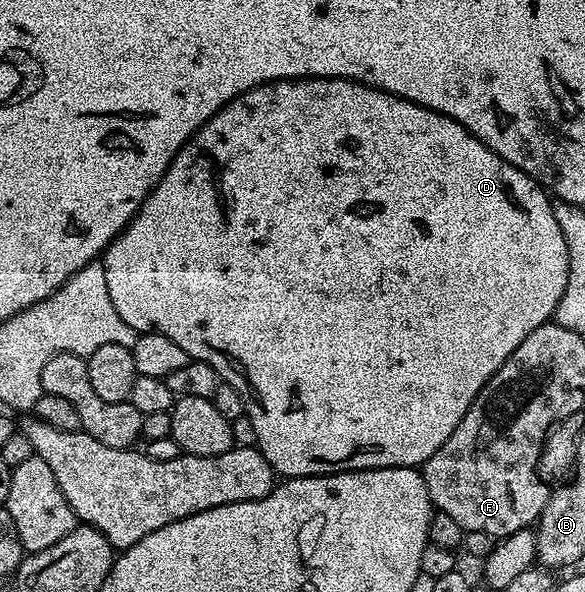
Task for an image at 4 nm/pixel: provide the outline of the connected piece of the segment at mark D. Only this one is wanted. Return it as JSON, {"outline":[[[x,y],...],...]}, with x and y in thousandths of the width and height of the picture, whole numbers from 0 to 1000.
{"outline":[[[477,133],[470,140],[450,140],[444,147],[426,150],[409,160],[395,174],[386,174],[325,238],[309,250],[303,265],[289,279],[289,285],[275,299],[275,306],[260,319],[241,353],[227,365],[200,402],[190,409],[173,432],[179,454],[179,476],[186,481],[186,503],[193,508],[193,522],[207,529],[207,542],[221,549],[234,563],[267,559],[301,583],[316,590],[321,608],[349,613],[374,632],[379,645],[398,650],[405,664],[412,664],[412,677],[421,713],[429,713],[436,726],[434,747],[443,762],[460,779],[472,804],[492,809],[513,809],[523,802],[574,802],[585,796],[636,796],[646,789],[708,789],[715,791],[728,775],[740,772],[761,745],[788,718],[788,704],[809,684],[815,664],[863,617],[863,610],[918,556],[937,544],[952,522],[952,508],[959,508],[959,495],[966,495],[966,475],[973,475],[973,421],[966,414],[966,400],[959,380],[952,380],[952,367],[945,336],[921,311],[915,309],[896,289],[870,279],[843,252],[836,252],[802,218],[795,218],[781,204],[761,198],[732,181],[713,177],[697,167],[646,154],[643,147],[626,147],[603,133]]]}

